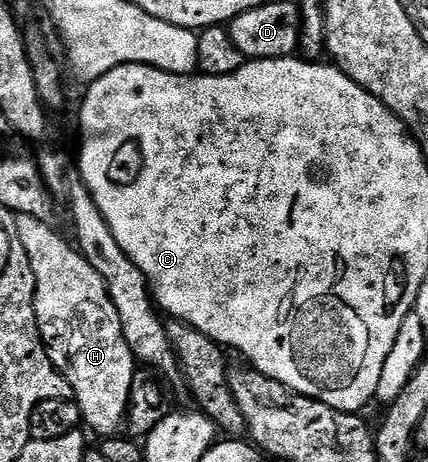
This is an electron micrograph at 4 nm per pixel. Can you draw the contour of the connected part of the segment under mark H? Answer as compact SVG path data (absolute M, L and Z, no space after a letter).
M16 215L16 224L18 225L18 239L22 241L22 249L26 249L26 257L30 257L30 269L34 269L34 281L36 282L35 304L36 304L36 324L40 330L40 340L44 342L44 347L48 350L50 361L62 377L66 377L66 381L70 385L72 394L76 400L76 404L80 406L80 418L86 424L89 432L97 431L97 436L112 437L117 434L116 431L125 426L126 416L128 414L128 398L130 397L130 385L134 381L134 373L138 369L138 360L132 356L130 345L126 345L126 337L122 333L122 321L118 317L118 309L114 309L114 301L110 301L110 293L108 286L104 284L104 278L96 272L94 265L90 265L90 261L86 261L86 257L81 255L79 250L71 242L68 243L55 230L55 226L38 221L29 215Z

